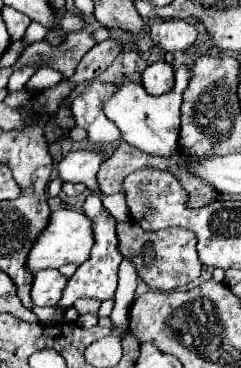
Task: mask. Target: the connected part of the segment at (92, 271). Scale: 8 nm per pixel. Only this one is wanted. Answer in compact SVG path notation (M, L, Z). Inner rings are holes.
M93 191L89 193L89 197L85 201L83 211L95 223L95 245L93 245L93 251L91 251L89 261L85 261L83 265L79 265L77 271L75 271L75 275L69 279L69 285L63 291L63 297L61 297L61 303L59 303L61 307L71 307L79 297L93 297L93 299L99 299L99 301L113 299L115 289L117 289L117 269L119 269L119 263L123 259L121 253L117 251L117 233L115 233L117 221L103 207L101 195L99 193L93 193Z

